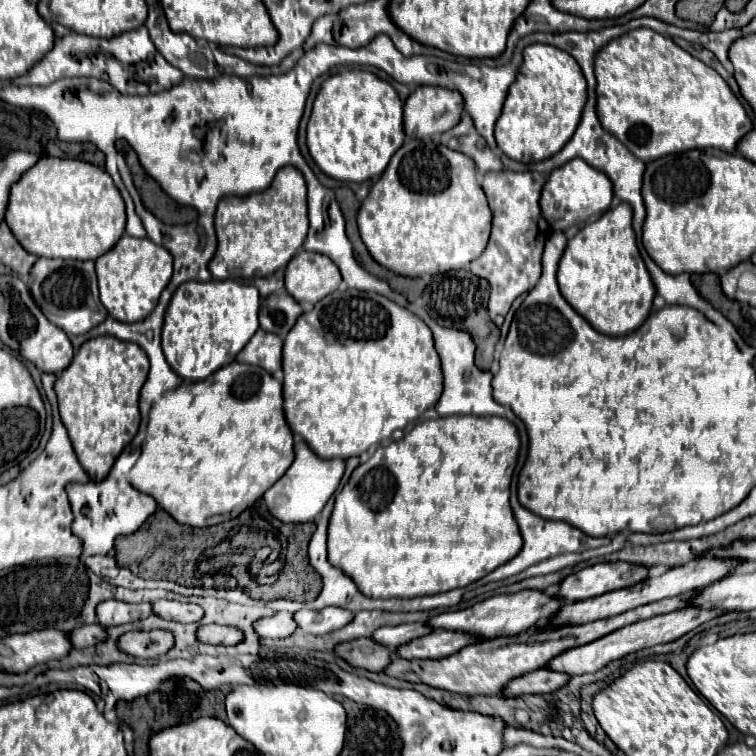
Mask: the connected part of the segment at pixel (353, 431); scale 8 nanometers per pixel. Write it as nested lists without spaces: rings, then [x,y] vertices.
[[[336,290],[330,296],[322,298],[310,312],[302,314],[296,326],[290,330],[290,334],[284,340],[284,356],[282,356],[282,366],[286,366],[286,382],[284,382],[284,414],[286,420],[292,428],[292,432],[300,434],[308,446],[320,456],[320,458],[350,458],[350,456],[360,456],[366,452],[370,446],[388,442],[396,430],[404,430],[416,418],[420,418],[428,408],[436,406],[440,396],[442,396],[442,362],[434,346],[434,336],[432,330],[424,324],[422,318],[412,314],[410,310],[398,306],[396,302],[388,300],[382,294],[376,292],[358,292],[358,290]]]

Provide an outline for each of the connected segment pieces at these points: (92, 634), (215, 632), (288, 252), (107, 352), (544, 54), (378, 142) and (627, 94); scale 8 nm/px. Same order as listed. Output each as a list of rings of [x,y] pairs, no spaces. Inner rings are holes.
[[[84,624],[80,628],[76,628],[72,634],[70,634],[70,640],[72,640],[72,646],[74,648],[88,648],[88,646],[96,646],[100,642],[104,642],[108,636],[106,636],[106,630],[100,626],[100,624]]]
[[[208,624],[198,630],[198,638],[206,644],[222,644],[222,646],[236,646],[240,640],[244,640],[244,634],[238,628],[232,626],[220,626],[220,624]]]
[[[284,166],[268,190],[248,196],[222,198],[216,210],[218,250],[208,264],[216,280],[252,280],[272,276],[302,250],[308,232],[306,182],[300,170]]]
[[[102,336],[82,344],[72,364],[56,380],[62,422],[68,428],[80,466],[96,482],[108,476],[116,458],[140,428],[138,400],[148,370],[148,356],[138,344]]]
[[[548,44],[528,46],[524,50],[524,64],[516,76],[516,82],[508,90],[502,116],[496,122],[494,136],[496,136],[498,148],[512,160],[518,160],[524,164],[542,162],[546,158],[552,158],[572,138],[576,124],[580,124],[580,112],[584,110],[586,100],[588,100],[588,88],[586,88],[584,74],[580,72],[580,64],[576,64],[576,60],[568,56],[568,52],[556,46],[548,46]]]
[[[342,72],[330,76],[322,84],[308,122],[308,150],[326,176],[340,182],[366,182],[380,178],[390,162],[390,156],[402,146],[404,136],[402,100],[386,80],[380,80],[372,72]]]
[[[636,28],[620,38],[614,38],[606,48],[602,48],[596,54],[596,80],[596,112],[604,130],[614,134],[634,156],[644,162],[692,148],[736,152],[736,142],[740,136],[746,136],[754,128],[744,106],[714,68],[682,50],[672,38],[666,38],[650,28]]]

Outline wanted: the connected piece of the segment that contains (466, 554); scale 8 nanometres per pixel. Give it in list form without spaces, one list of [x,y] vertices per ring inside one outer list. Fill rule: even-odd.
[[[438,416],[436,420],[424,420],[412,428],[402,440],[390,442],[386,446],[378,446],[378,450],[372,454],[372,458],[364,464],[360,464],[348,484],[342,488],[342,492],[336,496],[334,512],[330,516],[328,526],[328,560],[336,564],[340,570],[348,572],[360,592],[368,598],[416,598],[416,596],[428,596],[428,594],[440,594],[454,588],[464,588],[498,566],[512,560],[516,552],[520,552],[522,536],[516,528],[516,518],[512,516],[510,508],[510,484],[512,474],[518,464],[518,452],[520,452],[520,438],[516,426],[499,416]]]

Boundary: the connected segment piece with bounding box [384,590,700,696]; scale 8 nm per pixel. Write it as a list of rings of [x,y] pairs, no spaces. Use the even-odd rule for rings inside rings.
[[[688,592],[688,594],[680,594],[674,598],[664,598],[660,602],[650,602],[644,606],[638,606],[634,610],[622,612],[618,616],[610,616],[604,620],[594,620],[592,624],[576,624],[576,626],[564,626],[564,628],[556,628],[550,632],[524,632],[520,636],[502,636],[502,638],[494,638],[494,640],[484,640],[472,646],[462,648],[460,652],[448,656],[448,658],[440,658],[440,660],[404,660],[404,658],[392,658],[392,664],[384,670],[388,676],[400,678],[400,680],[408,680],[408,682],[422,682],[434,688],[442,688],[442,690],[450,690],[450,692],[458,692],[458,694],[500,694],[510,680],[524,676],[528,672],[534,672],[538,668],[544,668],[544,664],[548,664],[548,660],[552,660],[552,656],[558,656],[560,652],[566,652],[568,648],[576,648],[580,644],[588,644],[592,640],[598,640],[618,628],[624,628],[628,624],[634,624],[638,620],[646,620],[658,614],[668,614],[674,610],[682,610],[686,606],[692,606],[692,600],[698,596],[700,592]]]

